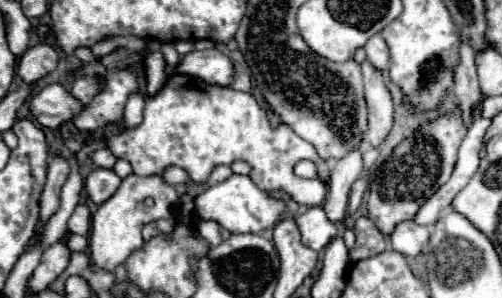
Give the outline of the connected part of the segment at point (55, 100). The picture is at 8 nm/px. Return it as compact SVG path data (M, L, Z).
M62 84L46 86L38 96L32 98L32 106L30 106L36 120L52 130L56 130L64 122L70 122L84 108L86 104L74 98Z

